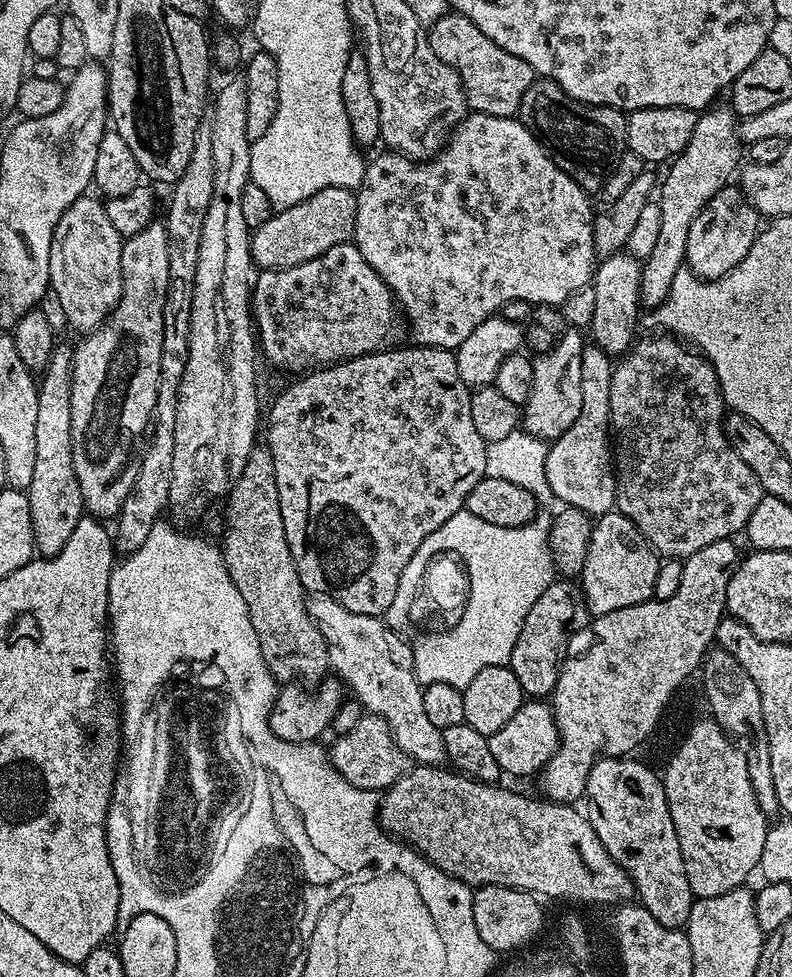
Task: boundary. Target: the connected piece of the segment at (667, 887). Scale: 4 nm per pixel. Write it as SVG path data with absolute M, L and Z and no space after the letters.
M604 756L596 761L595 766L590 770L588 785L584 791L586 801L588 800L586 815L588 821L594 826L594 834L598 834L610 858L614 858L614 862L622 865L632 877L639 903L647 912L654 914L654 918L658 918L662 926L683 929L690 918L694 897L690 890L682 850L678 846L678 834L670 818L664 782L657 773L655 776L642 761L632 759L636 758Z

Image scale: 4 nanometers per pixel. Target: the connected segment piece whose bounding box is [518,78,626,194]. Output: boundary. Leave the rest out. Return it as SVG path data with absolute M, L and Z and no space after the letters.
M533 79L530 90L522 94L518 119L536 135L552 161L589 194L599 193L603 189L610 165L626 144L625 113L601 104L578 102L552 80Z

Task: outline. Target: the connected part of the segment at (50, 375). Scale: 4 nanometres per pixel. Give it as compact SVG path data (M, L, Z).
M57 343L38 380L38 422L34 429L34 478L26 489L30 518L34 526L36 552L41 557L57 556L70 542L74 526L86 515L78 474L74 474L74 454L70 438L70 390L72 389L71 347Z

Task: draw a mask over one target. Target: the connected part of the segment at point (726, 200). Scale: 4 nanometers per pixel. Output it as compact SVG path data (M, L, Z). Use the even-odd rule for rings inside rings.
M729 186L718 190L706 206L694 218L690 225L690 238L686 238L686 254L684 255L687 267L692 273L702 280L721 280L722 277L746 254L750 254L750 246L754 246L756 237L762 228L762 217L756 211L739 187ZM761 223L761 224L760 224Z

